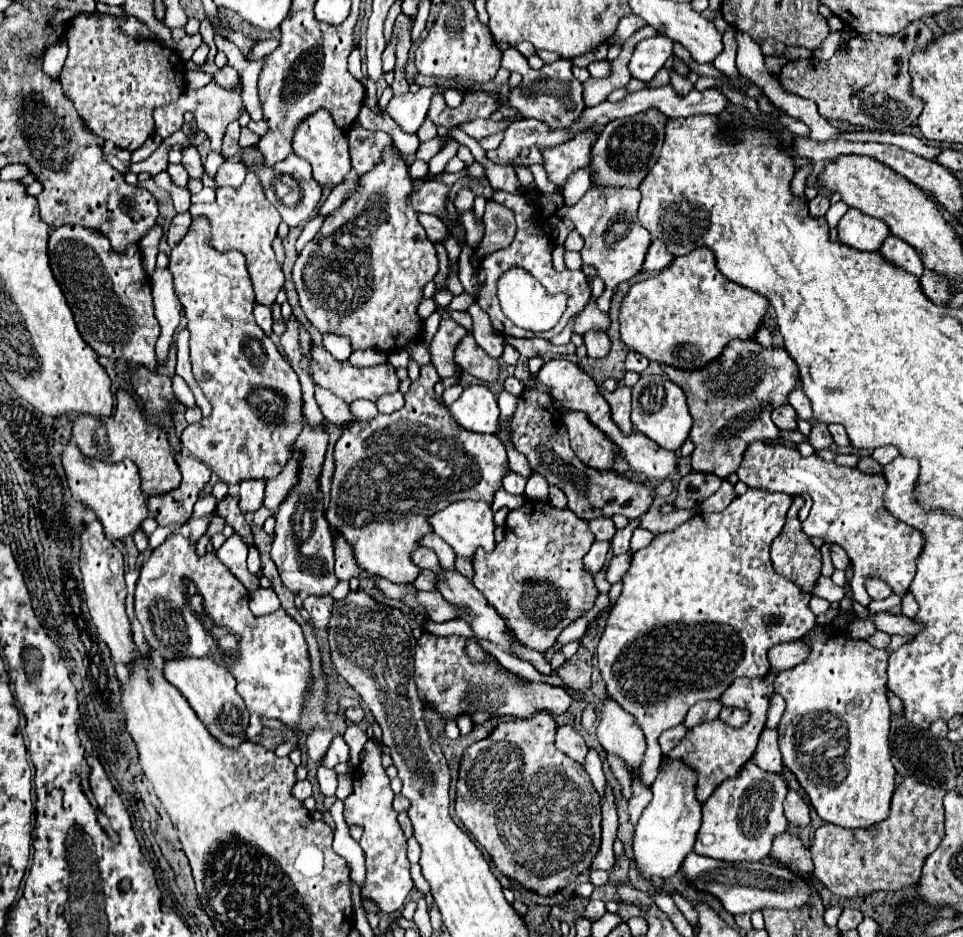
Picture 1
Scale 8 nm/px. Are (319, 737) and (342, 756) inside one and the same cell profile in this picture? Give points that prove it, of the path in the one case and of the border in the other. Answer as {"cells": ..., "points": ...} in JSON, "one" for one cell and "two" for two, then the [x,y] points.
{"cells":"two","points":[[320,763],[321,759],[324,757],[325,751],[328,750],[329,743],[332,743],[332,740],[335,738],[336,734]]}

